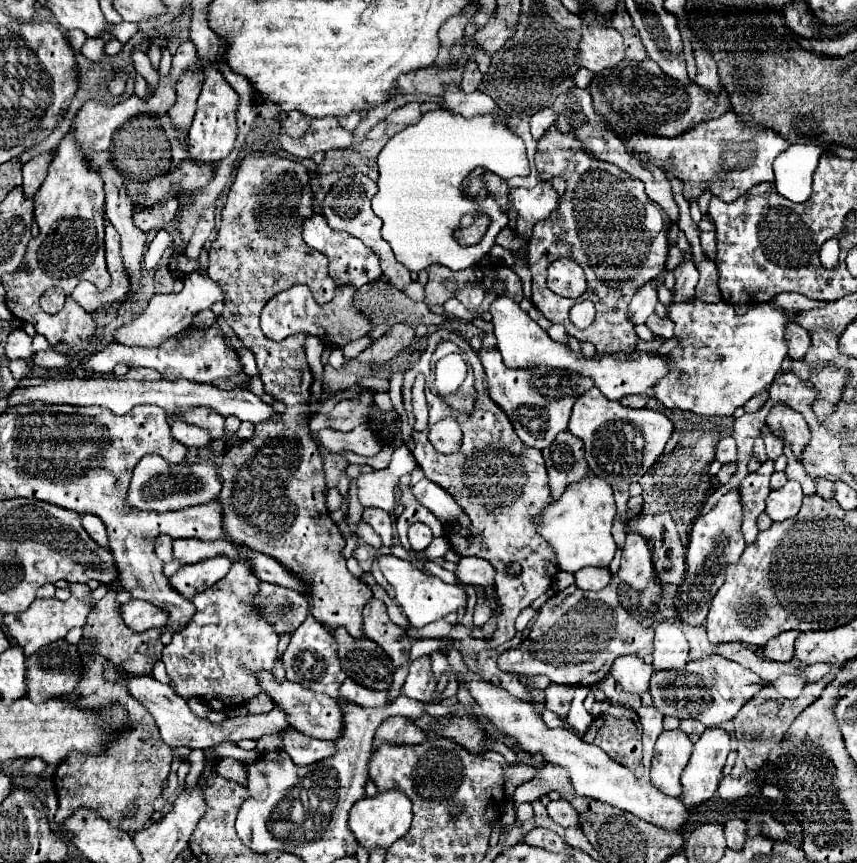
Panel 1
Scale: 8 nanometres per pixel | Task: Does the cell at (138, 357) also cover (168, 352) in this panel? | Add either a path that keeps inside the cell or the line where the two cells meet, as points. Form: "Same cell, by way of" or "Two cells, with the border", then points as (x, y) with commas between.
Same cell, by way of (159, 363)

